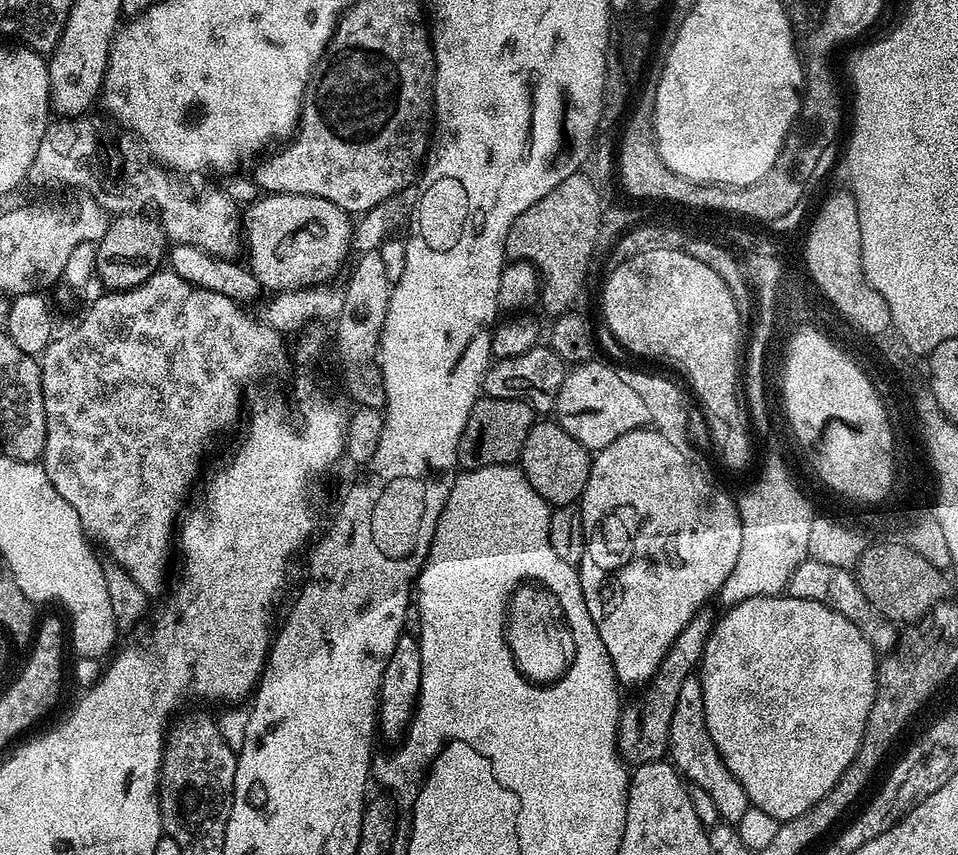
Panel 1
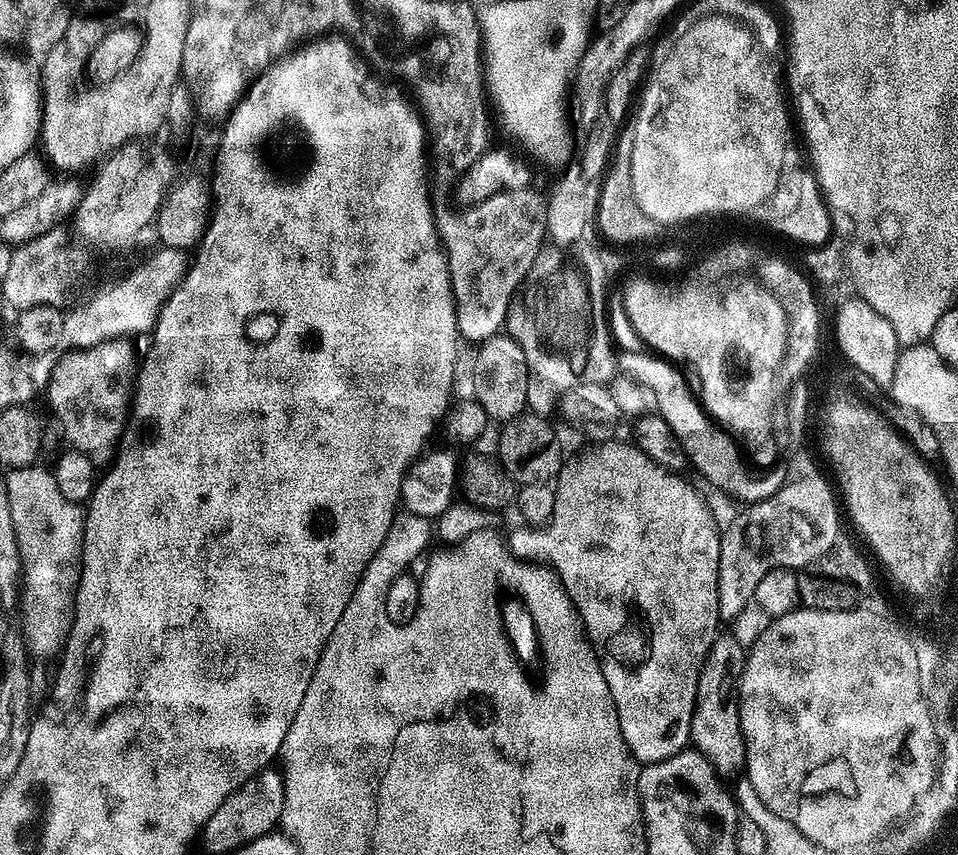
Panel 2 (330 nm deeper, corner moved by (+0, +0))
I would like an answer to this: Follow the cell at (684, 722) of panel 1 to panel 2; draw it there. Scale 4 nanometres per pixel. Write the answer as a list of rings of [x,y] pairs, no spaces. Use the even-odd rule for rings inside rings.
[[[731,634],[717,635],[698,678],[690,744],[695,751],[702,753],[724,778],[735,777],[745,767],[746,742],[740,721],[740,679],[745,655],[746,650],[740,645],[738,638]]]

